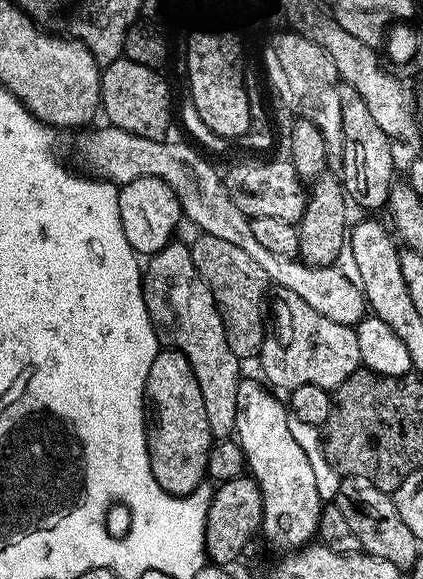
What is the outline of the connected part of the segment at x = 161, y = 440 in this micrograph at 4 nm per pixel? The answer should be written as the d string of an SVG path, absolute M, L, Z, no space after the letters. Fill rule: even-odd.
M163 348L149 366L146 399L149 401L149 427L147 430L147 453L151 455L153 478L170 496L187 496L196 492L208 479L207 463L213 447L209 430L209 418L205 414L205 398L201 398L201 386L197 386L197 374L185 354L175 348Z

